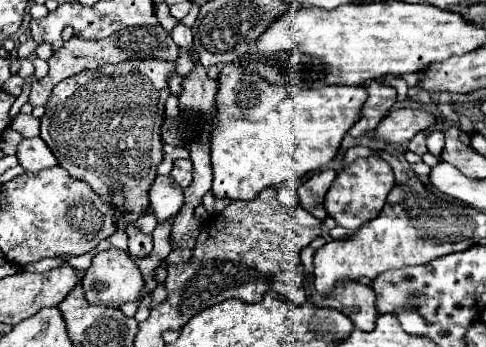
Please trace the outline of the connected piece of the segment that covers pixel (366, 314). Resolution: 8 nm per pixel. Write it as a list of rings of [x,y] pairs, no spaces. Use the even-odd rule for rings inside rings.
[[[342,283],[334,295],[326,297],[328,307],[342,311],[358,329],[370,331],[376,327],[378,309],[374,291],[362,283]]]

